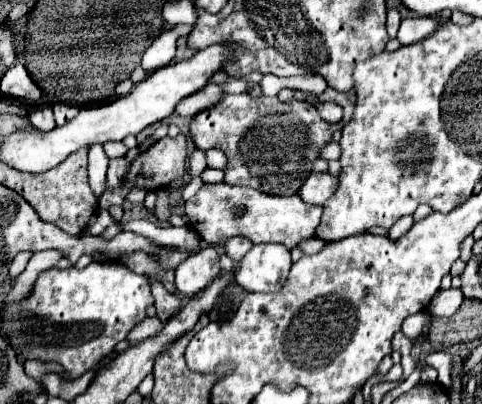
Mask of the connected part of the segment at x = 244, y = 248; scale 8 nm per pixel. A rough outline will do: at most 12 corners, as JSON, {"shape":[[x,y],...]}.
{"shape":[[243,236],[227,240],[227,254],[241,260],[253,246]]}

